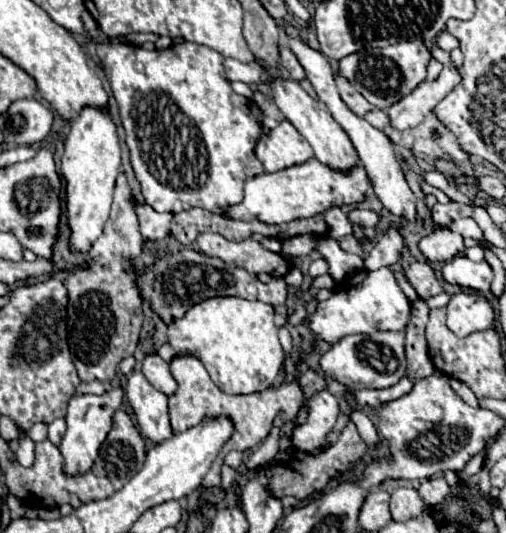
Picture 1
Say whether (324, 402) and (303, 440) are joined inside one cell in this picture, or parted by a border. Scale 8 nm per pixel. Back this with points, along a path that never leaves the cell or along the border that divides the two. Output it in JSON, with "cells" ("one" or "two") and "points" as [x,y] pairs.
{"cells":"one","points":[[320,424]]}

